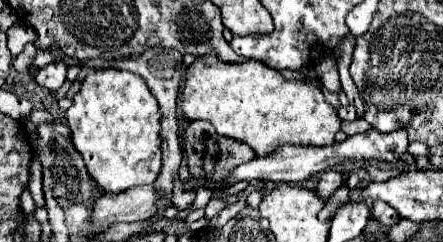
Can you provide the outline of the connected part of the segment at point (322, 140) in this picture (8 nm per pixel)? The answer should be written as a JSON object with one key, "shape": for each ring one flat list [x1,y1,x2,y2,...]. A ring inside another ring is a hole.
{"shape":[[215,52,195,58,187,68,179,106,191,120,211,122,219,136,247,142,257,156,273,154,285,144,329,146,341,128,337,110,325,102,317,86,303,80,287,80,281,72,257,60,227,64,215,58]]}

